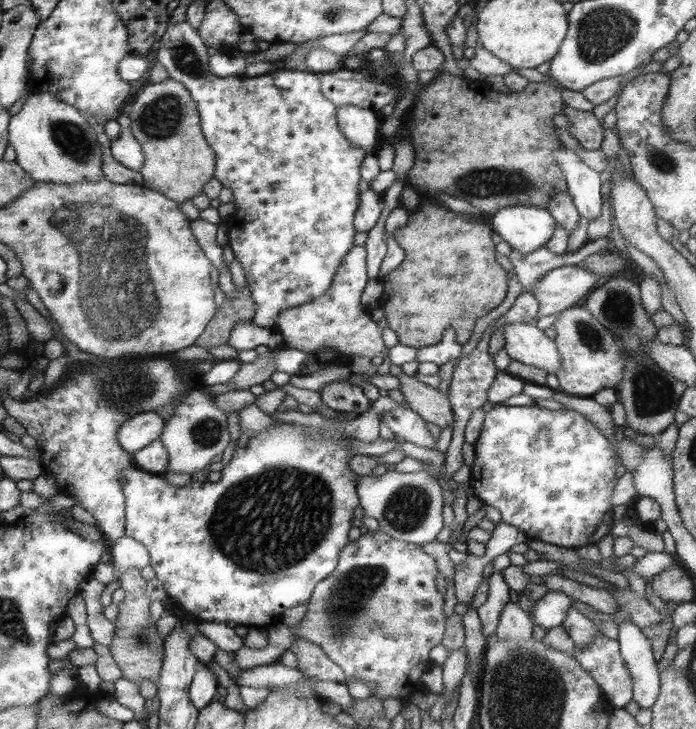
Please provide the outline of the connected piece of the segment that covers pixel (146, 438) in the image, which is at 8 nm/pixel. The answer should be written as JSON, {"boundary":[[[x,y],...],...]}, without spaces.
{"boundary":[[[143,412],[121,423],[117,431],[120,445],[134,454],[141,448],[160,438],[164,430],[164,419],[155,412]]]}

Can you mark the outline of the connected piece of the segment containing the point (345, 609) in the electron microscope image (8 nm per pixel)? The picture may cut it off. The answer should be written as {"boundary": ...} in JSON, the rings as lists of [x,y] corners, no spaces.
{"boundary":[[[378,529],[373,533],[360,535],[357,540],[349,542],[340,550],[340,558],[335,572],[316,585],[312,598],[306,603],[306,610],[299,625],[285,627],[276,621],[266,627],[267,645],[263,649],[241,646],[234,656],[234,662],[243,669],[250,669],[261,664],[273,662],[293,644],[295,638],[319,646],[349,679],[375,682],[377,687],[372,694],[377,700],[391,697],[400,704],[409,704],[413,692],[427,691],[419,684],[419,676],[431,668],[427,658],[429,650],[441,642],[445,632],[443,616],[443,598],[435,586],[437,568],[433,558],[423,553],[420,545],[408,543],[401,539],[383,534]]]}

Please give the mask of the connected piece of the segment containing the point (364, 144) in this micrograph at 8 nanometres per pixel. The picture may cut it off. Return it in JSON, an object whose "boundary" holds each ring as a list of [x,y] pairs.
{"boundary":[[[345,105],[336,109],[336,123],[353,147],[374,155],[379,146],[382,118],[378,112],[363,107]]]}

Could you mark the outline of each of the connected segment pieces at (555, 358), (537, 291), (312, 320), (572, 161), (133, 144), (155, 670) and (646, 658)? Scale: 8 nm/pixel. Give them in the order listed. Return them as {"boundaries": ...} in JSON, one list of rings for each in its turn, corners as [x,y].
{"boundaries":[[[[515,323],[502,328],[502,348],[511,362],[533,366],[539,372],[554,373],[561,368],[559,351],[553,339],[543,336],[534,323]]],[[[579,265],[552,268],[539,277],[530,294],[537,301],[536,319],[557,314],[575,305],[600,282]]],[[[353,245],[337,267],[336,274],[323,296],[293,308],[286,308],[276,318],[274,327],[284,336],[283,344],[289,349],[297,349],[304,353],[315,349],[331,349],[336,356],[329,365],[348,366],[351,354],[370,359],[373,356],[383,358],[383,342],[379,338],[379,328],[375,320],[371,320],[359,308],[359,296],[367,277],[364,246]]],[[[561,146],[561,150],[554,153],[557,164],[560,164],[561,171],[567,181],[567,191],[572,198],[582,218],[594,220],[599,217],[601,208],[601,195],[599,194],[599,173],[585,166],[575,152]]],[[[121,114],[115,120],[119,123],[119,134],[117,138],[109,139],[111,157],[124,168],[139,171],[144,158],[139,141],[131,136],[131,120],[127,114]]],[[[127,568],[119,577],[119,588],[124,596],[114,619],[115,632],[111,638],[108,652],[121,671],[121,678],[130,680],[139,685],[142,680],[156,682],[160,677],[161,662],[164,662],[163,642],[159,632],[155,630],[156,624],[149,622],[149,596],[145,592],[145,580],[139,576],[139,569]]],[[[619,619],[613,622],[617,626],[620,655],[632,677],[632,700],[641,710],[649,709],[655,703],[660,689],[658,666],[653,659],[649,640],[635,624],[619,622]]]]}

